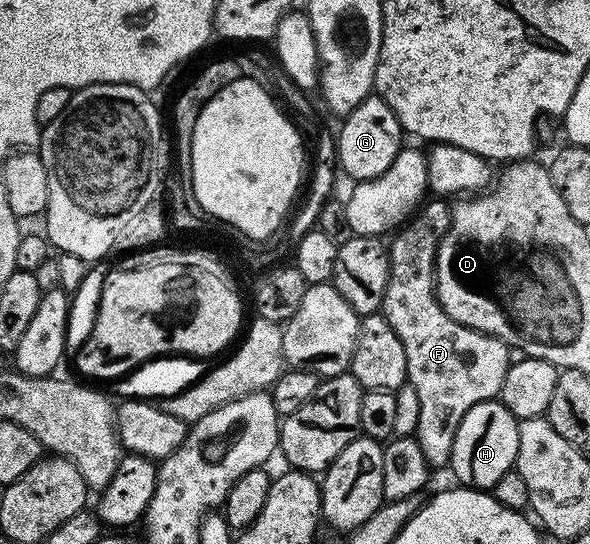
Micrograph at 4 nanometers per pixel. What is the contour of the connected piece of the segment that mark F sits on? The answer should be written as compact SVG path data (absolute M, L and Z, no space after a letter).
M431 199L390 238L387 250L389 283L385 287L385 299L381 310L384 319L389 323L389 327L393 327L397 339L401 339L401 347L405 347L407 384L413 387L413 391L417 391L417 399L421 399L423 404L421 416L417 419L417 431L413 435L432 470L446 470L450 466L453 455L453 439L457 435L457 427L461 427L461 419L465 419L467 412L477 403L493 401L498 398L501 383L505 383L507 368L511 366L508 345L504 341L449 319L449 315L445 315L441 303L437 299L435 294L435 256L437 255L437 247L441 243L450 222L451 205L443 199Z

